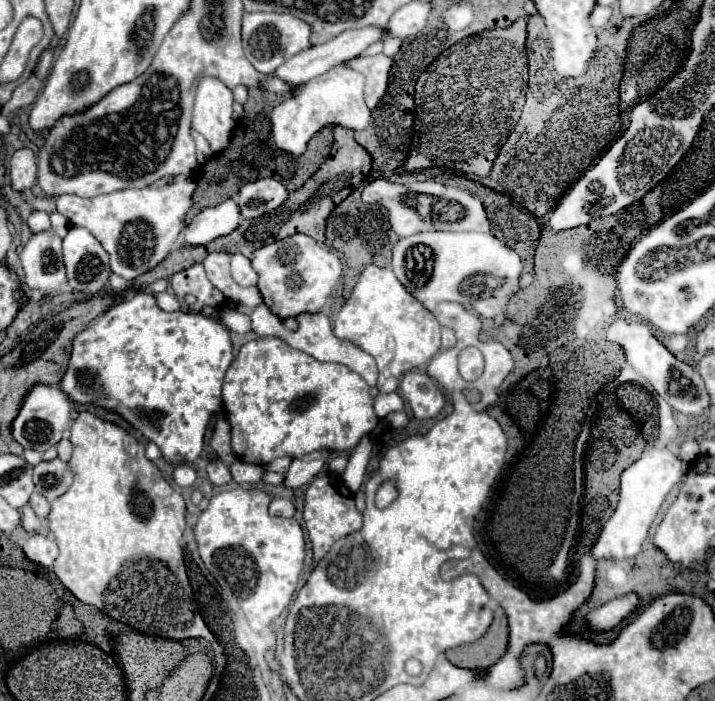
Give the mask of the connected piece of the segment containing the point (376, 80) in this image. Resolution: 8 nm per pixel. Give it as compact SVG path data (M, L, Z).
M372 56L372 58L354 58L348 62L350 68L362 72L370 84L364 88L364 100L368 108L376 108L382 96L388 92L388 72L392 66L392 58L388 56Z

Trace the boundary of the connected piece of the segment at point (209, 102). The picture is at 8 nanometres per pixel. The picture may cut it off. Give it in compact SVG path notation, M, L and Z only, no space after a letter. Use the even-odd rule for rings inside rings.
M202 78L196 92L192 128L200 132L214 154L222 152L232 138L232 90L216 78Z

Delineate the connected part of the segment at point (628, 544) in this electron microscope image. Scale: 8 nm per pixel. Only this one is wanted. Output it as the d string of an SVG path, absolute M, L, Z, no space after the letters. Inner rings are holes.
M648 448L642 452L642 456L622 472L622 482L620 482L620 500L610 516L610 520L604 524L594 548L590 550L590 556L600 560L600 558L632 558L640 552L644 540L648 538L648 528L652 520L656 518L664 498L680 482L682 476L682 462L668 452L668 448Z

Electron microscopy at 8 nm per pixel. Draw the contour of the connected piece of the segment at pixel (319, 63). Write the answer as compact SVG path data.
M364 26L364 28L358 28L358 30L346 30L346 32L342 32L340 36L332 38L330 42L322 44L322 46L312 46L312 48L308 48L308 50L298 52L298 54L292 56L292 58L288 58L288 60L276 70L276 76L278 76L280 80L288 82L290 86L300 86L300 84L304 84L304 82L316 78L318 74L324 74L324 72L330 70L332 66L344 64L346 60L350 60L350 58L354 58L354 56L360 56L370 44L374 44L374 42L378 42L378 40L382 40L382 38L384 38L384 28L380 28L380 26Z

